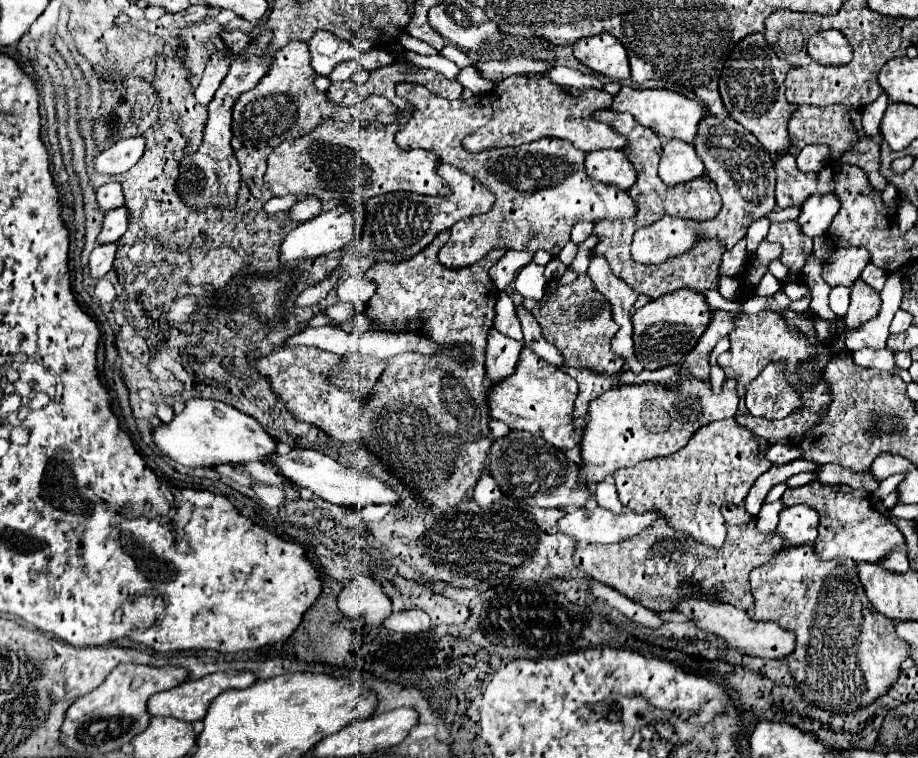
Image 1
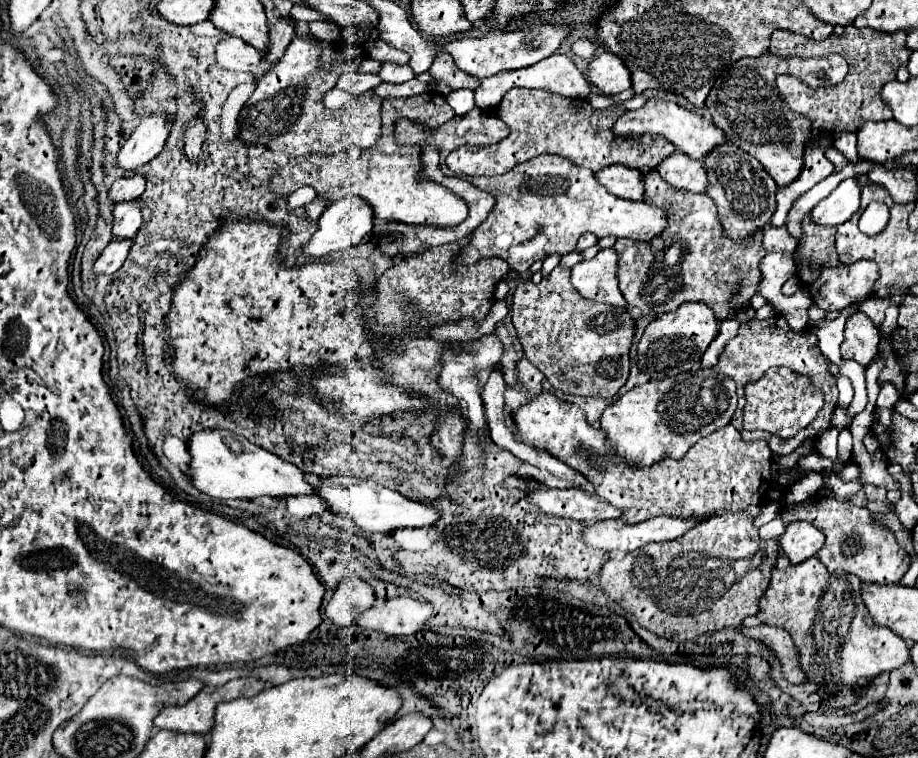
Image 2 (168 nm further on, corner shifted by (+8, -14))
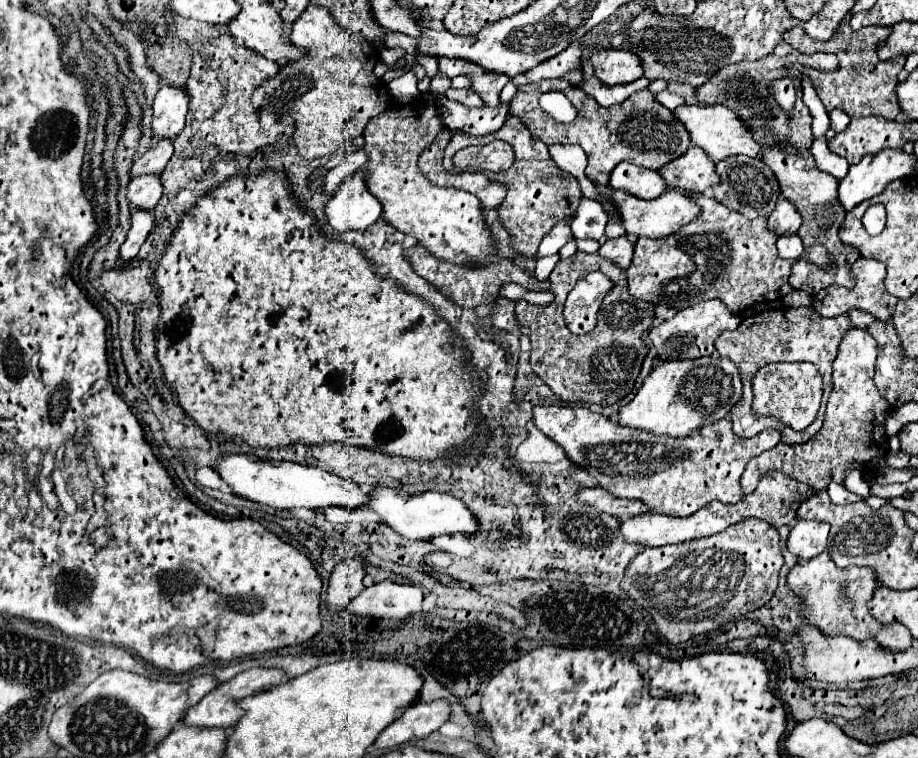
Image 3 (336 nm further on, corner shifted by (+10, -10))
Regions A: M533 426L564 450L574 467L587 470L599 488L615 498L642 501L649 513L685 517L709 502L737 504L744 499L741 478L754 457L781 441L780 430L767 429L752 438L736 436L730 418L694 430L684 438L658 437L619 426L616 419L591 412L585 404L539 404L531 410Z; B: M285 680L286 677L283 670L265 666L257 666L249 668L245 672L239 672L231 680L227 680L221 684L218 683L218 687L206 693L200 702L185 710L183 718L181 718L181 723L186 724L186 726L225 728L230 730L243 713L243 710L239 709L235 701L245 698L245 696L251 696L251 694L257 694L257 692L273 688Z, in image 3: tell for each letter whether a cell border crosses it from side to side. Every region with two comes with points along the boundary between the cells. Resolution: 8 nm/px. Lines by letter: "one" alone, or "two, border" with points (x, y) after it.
A: one
B: one

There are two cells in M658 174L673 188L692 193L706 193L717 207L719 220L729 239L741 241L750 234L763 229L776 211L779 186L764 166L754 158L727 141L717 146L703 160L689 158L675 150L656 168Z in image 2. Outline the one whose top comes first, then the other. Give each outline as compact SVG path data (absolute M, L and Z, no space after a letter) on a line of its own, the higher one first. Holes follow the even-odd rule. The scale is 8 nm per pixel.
M727 141L707 154L703 164L709 183L705 193L717 207L719 220L729 239L741 241L770 223L776 211L779 186L754 156Z
M675 150L655 169L673 188L692 193L705 193L709 186L703 160L689 158L679 150Z

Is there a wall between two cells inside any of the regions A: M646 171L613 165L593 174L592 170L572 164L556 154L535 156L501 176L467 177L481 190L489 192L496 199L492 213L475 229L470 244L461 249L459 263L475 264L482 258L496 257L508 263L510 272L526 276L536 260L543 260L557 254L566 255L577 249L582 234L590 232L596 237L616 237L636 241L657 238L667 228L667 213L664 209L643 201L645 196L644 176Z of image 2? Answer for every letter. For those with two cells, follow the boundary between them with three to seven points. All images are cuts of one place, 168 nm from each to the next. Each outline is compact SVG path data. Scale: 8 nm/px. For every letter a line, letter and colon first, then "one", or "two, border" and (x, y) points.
A: two, border (594, 174), (615, 195), (624, 199), (642, 201)

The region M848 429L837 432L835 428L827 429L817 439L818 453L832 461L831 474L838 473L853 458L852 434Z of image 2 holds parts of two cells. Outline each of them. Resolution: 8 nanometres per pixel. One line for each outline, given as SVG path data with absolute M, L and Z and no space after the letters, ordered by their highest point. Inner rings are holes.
M831 428L819 434L819 439L817 439L818 453L832 461L833 465L831 474L835 475L838 475L842 468L846 466L845 462L839 460L839 452L837 447L838 437L839 432L837 432L835 428Z
M848 429L842 430L841 433L839 433L838 437L838 452L839 452L839 460L842 462L849 462L853 458L853 440L852 440L852 434Z

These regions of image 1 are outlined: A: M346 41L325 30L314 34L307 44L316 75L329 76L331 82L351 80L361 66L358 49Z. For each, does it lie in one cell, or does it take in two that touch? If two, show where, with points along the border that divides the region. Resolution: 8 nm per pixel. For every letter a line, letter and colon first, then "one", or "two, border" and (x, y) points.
A: two, border (357, 58), (340, 62), (329, 75)

